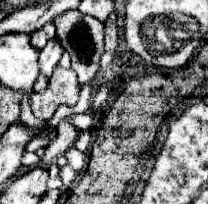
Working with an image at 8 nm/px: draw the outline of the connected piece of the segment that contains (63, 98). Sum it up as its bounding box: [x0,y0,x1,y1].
[31,67,79,121]

